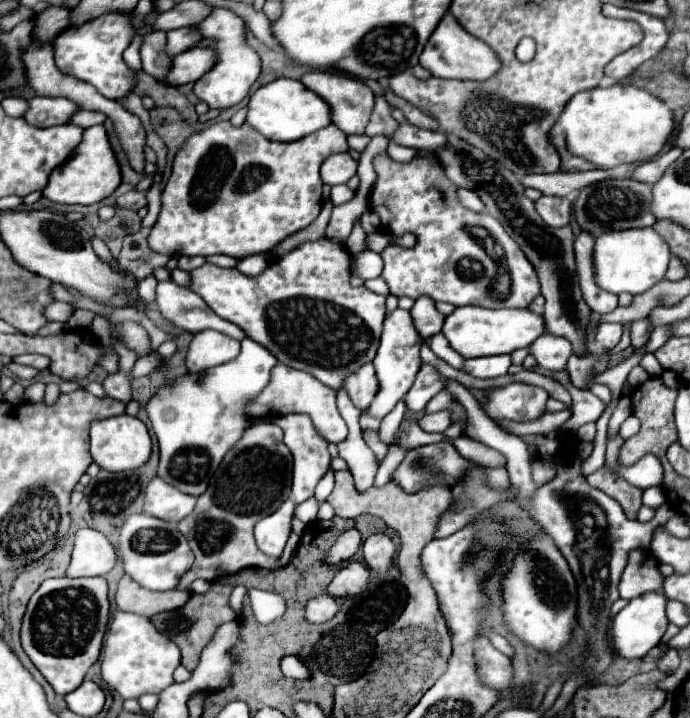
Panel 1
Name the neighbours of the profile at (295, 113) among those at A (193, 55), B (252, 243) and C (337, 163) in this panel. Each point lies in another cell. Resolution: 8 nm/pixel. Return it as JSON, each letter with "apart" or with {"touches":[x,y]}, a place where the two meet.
{"A":"apart","B":{"touches":[283,141]},"C":"apart"}

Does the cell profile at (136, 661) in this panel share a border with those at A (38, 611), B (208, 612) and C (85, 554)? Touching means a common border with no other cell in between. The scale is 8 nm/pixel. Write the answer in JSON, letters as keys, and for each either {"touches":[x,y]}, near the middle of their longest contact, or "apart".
{"A":{"touches":[103,635]},"B":{"touches":[167,637]},"C":"apart"}

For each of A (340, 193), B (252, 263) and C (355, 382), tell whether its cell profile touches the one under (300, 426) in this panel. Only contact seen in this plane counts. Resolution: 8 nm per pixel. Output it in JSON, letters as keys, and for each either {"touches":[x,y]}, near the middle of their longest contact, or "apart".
{"A":"apart","B":"apart","C":"apart"}

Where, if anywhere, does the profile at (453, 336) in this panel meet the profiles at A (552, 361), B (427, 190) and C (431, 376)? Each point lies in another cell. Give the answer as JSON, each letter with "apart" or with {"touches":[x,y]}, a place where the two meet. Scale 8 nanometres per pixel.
{"A":{"touches":[535,339]},"B":{"touches":[491,308]},"C":"apart"}

